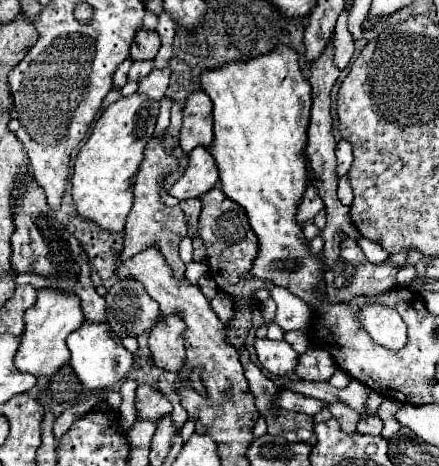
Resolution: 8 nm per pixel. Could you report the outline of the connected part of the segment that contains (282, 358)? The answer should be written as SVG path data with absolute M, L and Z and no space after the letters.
M256 339L254 349L262 367L266 367L274 375L288 375L296 367L298 353L286 341L272 341L272 339Z

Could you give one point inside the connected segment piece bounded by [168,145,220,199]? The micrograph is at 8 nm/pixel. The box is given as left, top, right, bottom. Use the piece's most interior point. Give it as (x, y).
(201, 175)

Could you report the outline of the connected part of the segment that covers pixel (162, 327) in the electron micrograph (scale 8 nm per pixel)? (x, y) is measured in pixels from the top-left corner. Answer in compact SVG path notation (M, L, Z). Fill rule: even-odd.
M180 313L160 317L150 331L148 347L158 367L166 371L180 371L184 363L184 321Z

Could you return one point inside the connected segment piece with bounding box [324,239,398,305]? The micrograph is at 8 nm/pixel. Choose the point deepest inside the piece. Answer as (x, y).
(353, 275)

